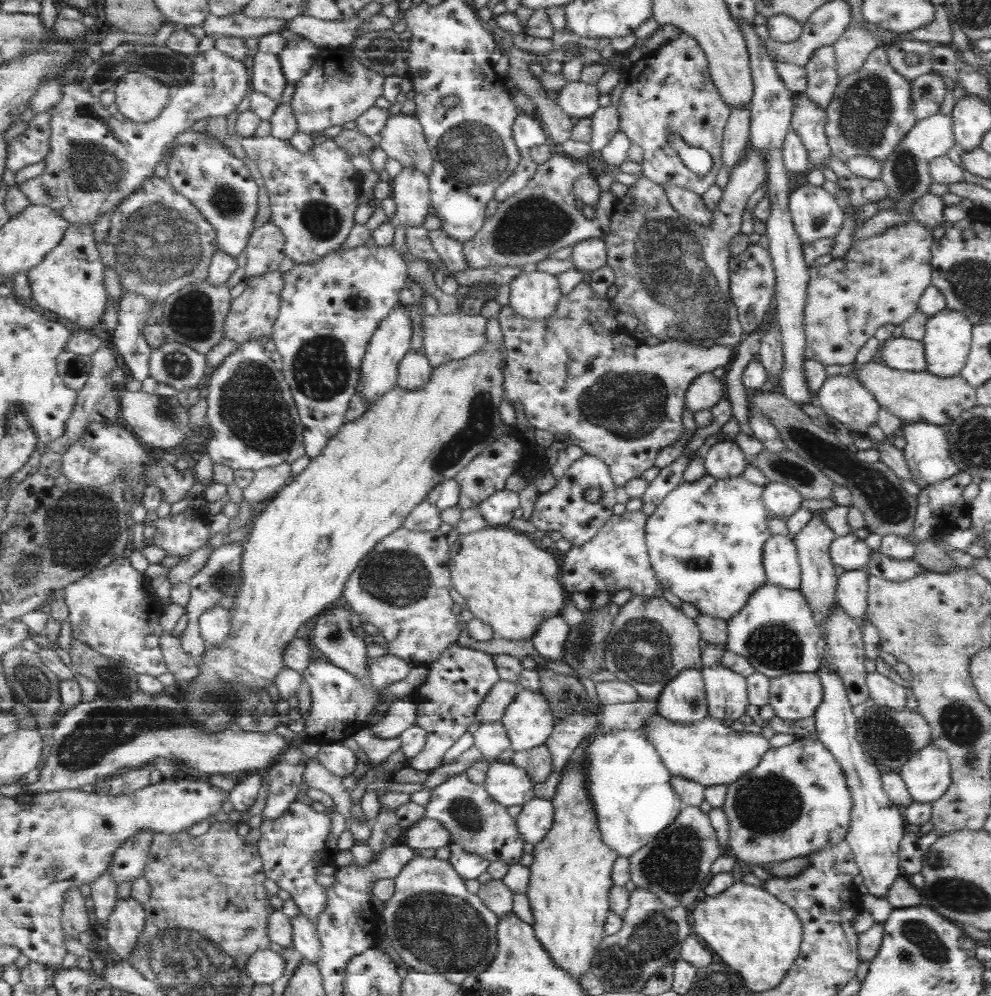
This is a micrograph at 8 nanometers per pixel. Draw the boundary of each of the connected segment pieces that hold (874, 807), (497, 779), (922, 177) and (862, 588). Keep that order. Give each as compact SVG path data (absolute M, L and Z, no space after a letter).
M821 664L816 674L823 686L822 702L816 707L814 716L817 739L842 765L846 785L854 800L852 820L845 842L854 853L859 875L864 879L863 885L868 888L868 892L886 898L891 885L900 876L899 843L906 832L907 823L902 816L902 809L896 807L884 792L881 767L868 762L862 744L856 739L858 719L852 713L853 706L848 701L842 679L828 665Z
M496 760L491 763L485 782L494 799L506 807L524 806L537 798L537 783L520 765Z
M939 112L928 116L923 120L917 120L917 124L900 140L900 144L894 148L894 152L886 158L882 165L880 180L886 184L888 198L896 202L892 209L898 214L908 214L914 220L912 214L912 202L916 202L920 196L930 193L930 184L933 180L930 176L929 164L934 158L944 156L950 148L957 147L952 132L950 116L944 116Z
M846 570L838 578L835 596L837 604L859 622L868 610L868 572L863 570Z

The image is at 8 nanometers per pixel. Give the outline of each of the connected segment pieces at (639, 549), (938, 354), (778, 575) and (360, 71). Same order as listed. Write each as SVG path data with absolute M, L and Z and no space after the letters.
M642 510L616 514L589 543L574 545L566 553L562 565L562 582L568 592L586 592L590 595L607 592L613 596L620 590L631 590L632 597L664 597L666 588L654 570L647 540L650 517Z
M948 308L929 317L925 327L925 338L920 341L925 349L926 371L939 378L958 375L967 362L971 348L972 328L971 322L961 312Z
M772 534L762 551L767 582L786 590L799 590L801 566L793 539L784 534Z
M351 46L339 50L323 50L312 68L311 74L296 84L292 100L294 114L299 120L299 132L312 135L332 126L357 121L360 116L376 106L378 98L384 96L386 75L370 70L354 54Z

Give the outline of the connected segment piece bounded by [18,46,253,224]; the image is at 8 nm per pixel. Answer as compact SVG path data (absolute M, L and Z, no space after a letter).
M217 46L214 48L207 50L205 52L200 52L196 54L194 57L196 60L196 76L186 84L186 86L180 86L175 95L172 95L172 99L170 99L170 103L166 107L166 110L162 111L162 114L158 119L153 120L153 122L132 122L131 120L118 120L116 115L113 115L110 110L108 110L107 106L102 104L102 100L100 97L94 94L93 90L88 90L85 88L85 85L76 84L75 82L64 85L64 100L60 102L60 104L56 104L52 110L50 111L50 115L52 115L52 129L53 129L53 141L52 141L52 150L47 158L48 165L47 170L44 174L32 178L30 180L26 180L20 184L18 184L20 190L26 194L26 196L30 197L30 200L33 204L44 204L44 206L50 206L50 208L54 208L54 210L58 210L66 220L71 223L96 223L97 218L104 212L114 212L116 211L116 207L124 201L124 199L128 199L128 196L132 195L132 193L136 193L138 189L142 189L142 185L146 184L146 181L150 179L150 177L154 177L154 170L156 170L156 166L162 162L162 158L166 156L166 152L168 152L168 148L172 146L172 144L176 144L178 142L178 135L182 134L186 130L192 130L192 126L196 124L199 120L206 120L206 118L210 118L213 116L230 116L232 112L236 112L238 110L238 106L242 104L242 100L249 95L249 93L253 90L253 78L252 74L250 74L250 68L246 66L244 62L240 62L240 60L236 60L230 54L226 54L226 52L222 52Z

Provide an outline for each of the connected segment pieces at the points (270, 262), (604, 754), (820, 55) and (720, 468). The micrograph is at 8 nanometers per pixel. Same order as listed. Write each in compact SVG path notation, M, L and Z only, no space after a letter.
M272 221L256 228L247 248L247 280L278 270L286 260L286 233Z
M596 728L596 732L590 734L589 745L585 750L586 759L590 759L588 774L586 774L588 787L597 806L605 842L618 850L620 856L632 857L670 829L688 805L675 791L672 783L673 772L666 766L661 753L643 729L616 730L616 732L598 732L598 729Z
M832 46L818 48L810 56L810 62L803 67L807 73L807 87L798 96L812 100L818 108L826 110L840 78L834 48Z
M727 435L705 449L703 464L706 473L718 480L742 477L749 466L748 458L741 452L741 448L738 448L735 438L728 438Z

